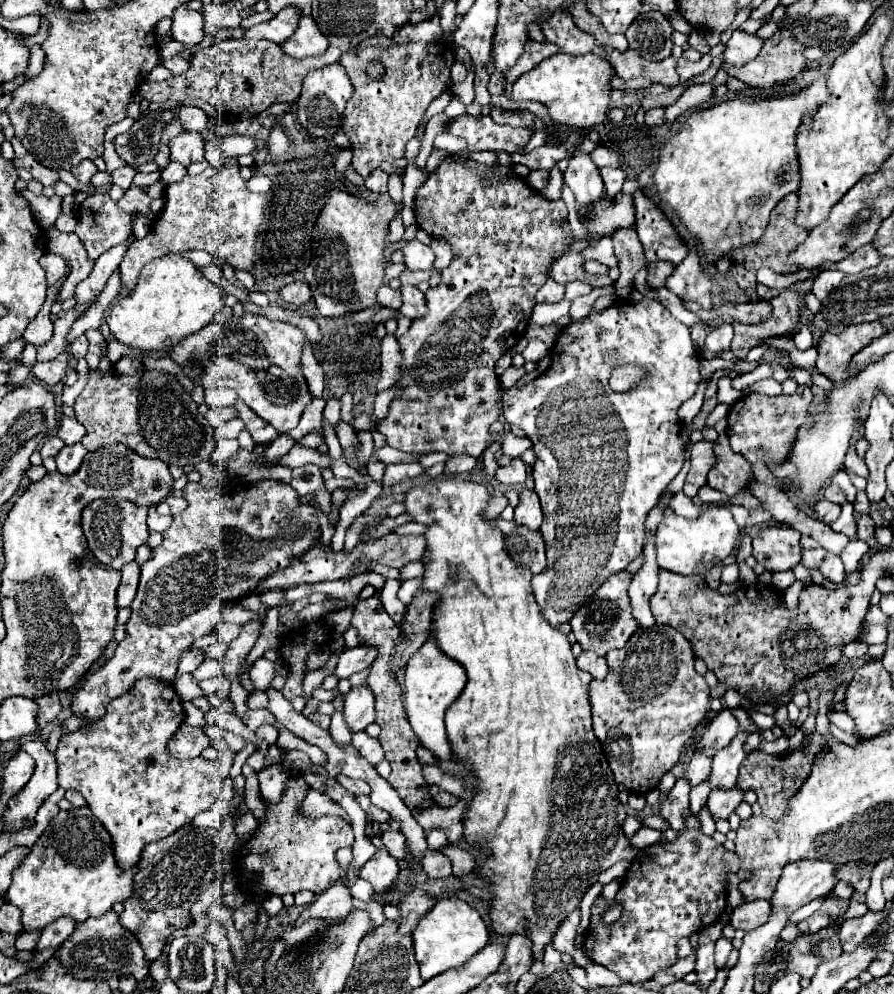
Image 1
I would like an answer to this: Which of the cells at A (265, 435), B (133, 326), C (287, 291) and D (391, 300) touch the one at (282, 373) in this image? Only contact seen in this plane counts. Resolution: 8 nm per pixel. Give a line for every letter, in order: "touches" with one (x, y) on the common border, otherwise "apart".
A: touches (259, 415)
B: touches (197, 331)
C: apart
D: apart

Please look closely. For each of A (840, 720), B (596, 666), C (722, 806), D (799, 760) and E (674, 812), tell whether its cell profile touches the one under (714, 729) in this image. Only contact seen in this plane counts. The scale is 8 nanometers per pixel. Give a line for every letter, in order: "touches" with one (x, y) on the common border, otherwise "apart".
A: apart
B: apart
C: apart
D: apart
E: apart

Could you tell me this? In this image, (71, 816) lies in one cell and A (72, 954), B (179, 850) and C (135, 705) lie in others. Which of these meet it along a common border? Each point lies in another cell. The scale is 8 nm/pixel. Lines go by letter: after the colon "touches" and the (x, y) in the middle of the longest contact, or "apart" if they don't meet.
A: touches (95, 916)
B: touches (132, 885)
C: touches (110, 837)

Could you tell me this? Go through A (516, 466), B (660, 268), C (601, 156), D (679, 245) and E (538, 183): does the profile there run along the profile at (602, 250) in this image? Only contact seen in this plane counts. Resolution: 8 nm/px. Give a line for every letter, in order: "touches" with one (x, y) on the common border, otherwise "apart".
A: apart
B: apart
C: apart
D: apart
E: apart

